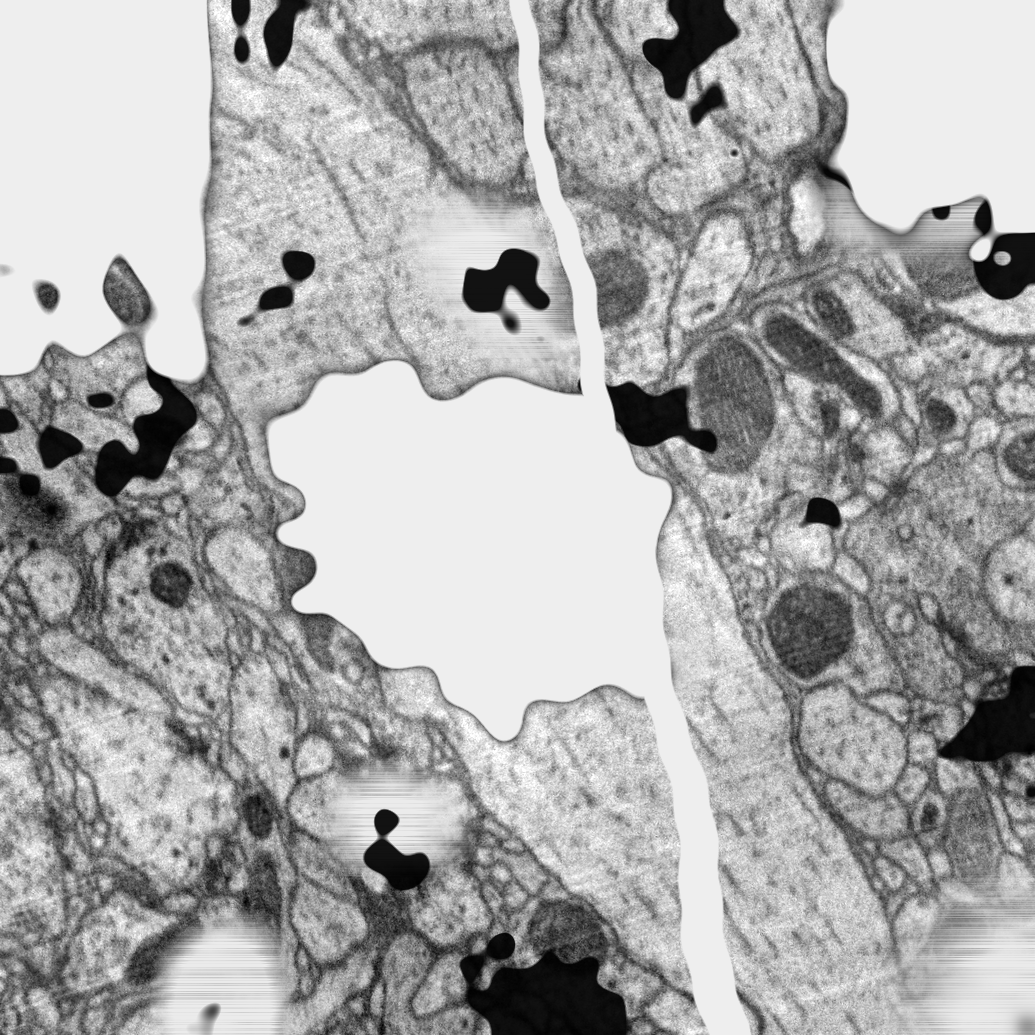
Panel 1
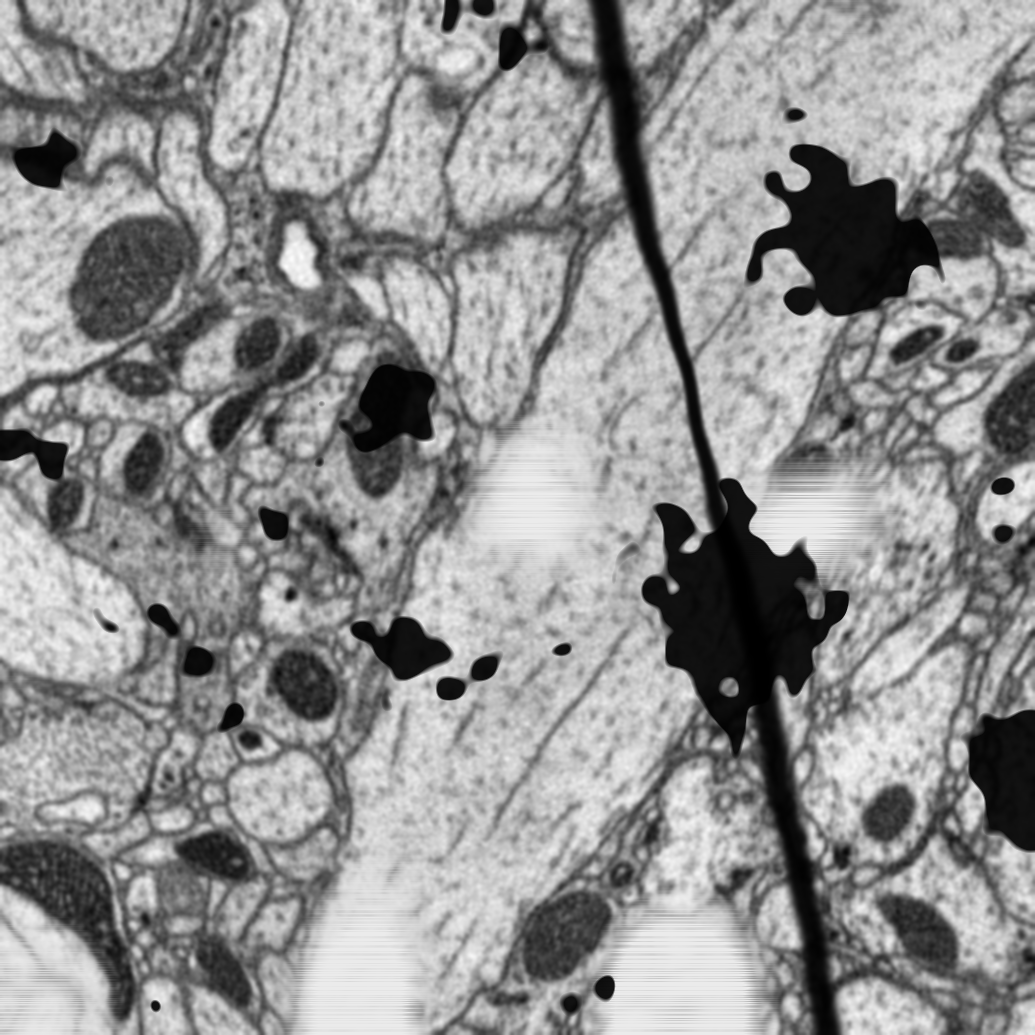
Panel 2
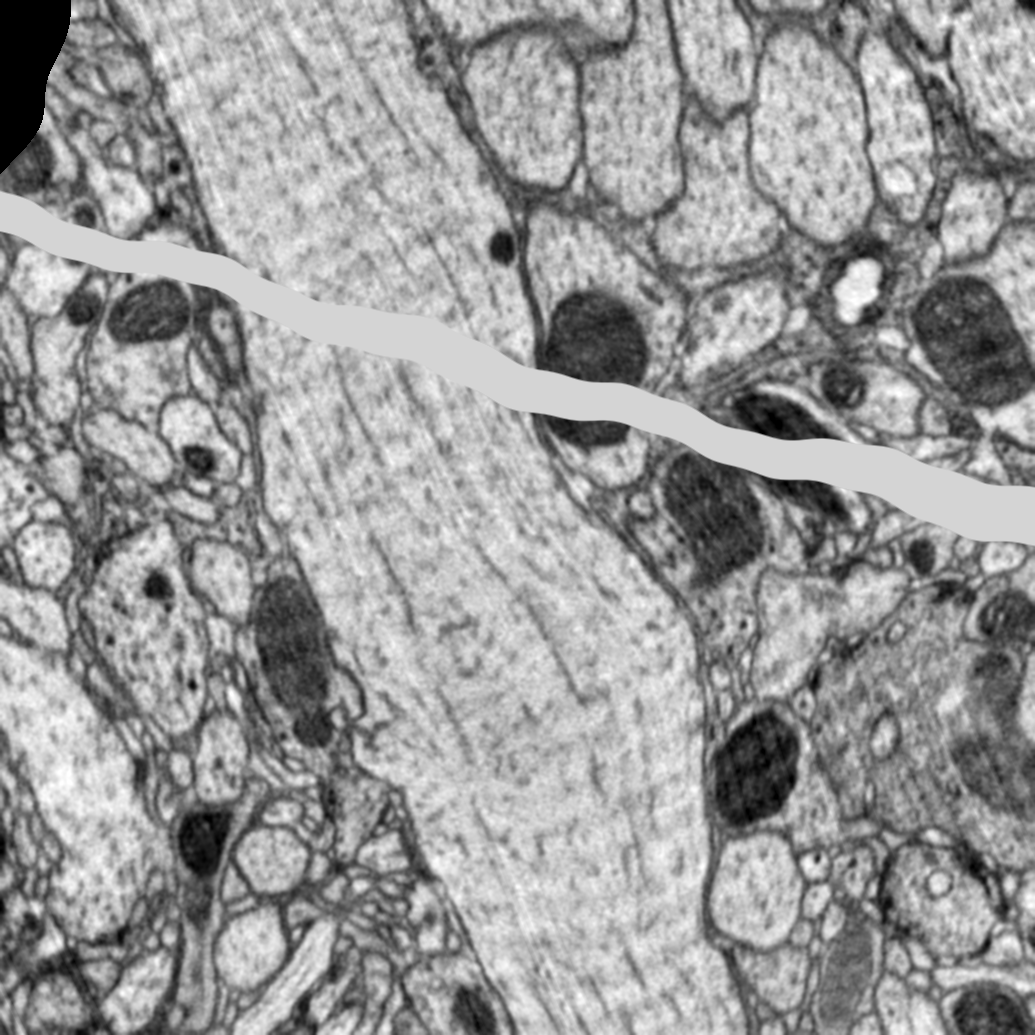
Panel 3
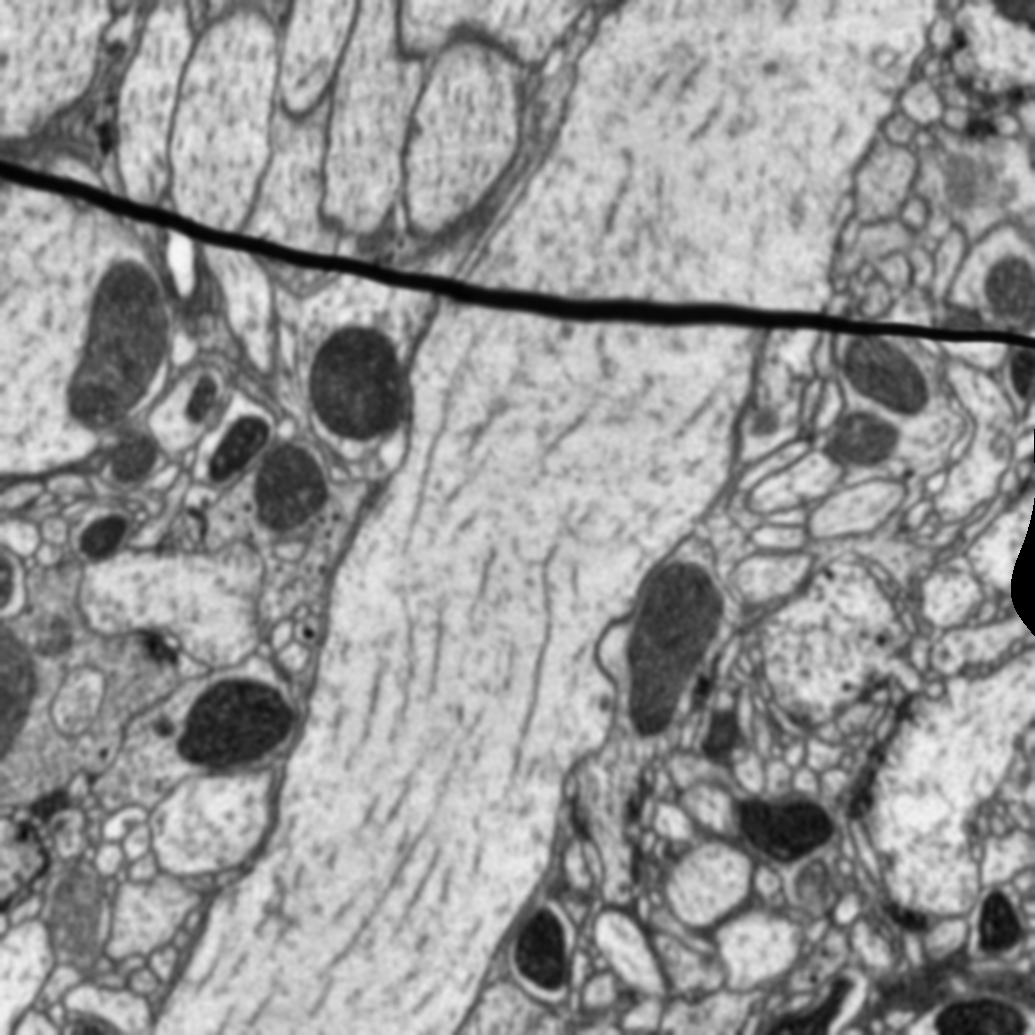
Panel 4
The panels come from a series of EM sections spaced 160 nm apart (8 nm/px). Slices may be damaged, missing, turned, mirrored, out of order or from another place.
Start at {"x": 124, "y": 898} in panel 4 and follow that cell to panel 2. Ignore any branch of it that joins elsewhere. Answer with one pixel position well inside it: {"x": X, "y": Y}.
{"x": 298, "y": 864}

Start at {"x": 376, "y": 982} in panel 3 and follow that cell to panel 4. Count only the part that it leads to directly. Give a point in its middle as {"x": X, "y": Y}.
{"x": 603, "y": 990}

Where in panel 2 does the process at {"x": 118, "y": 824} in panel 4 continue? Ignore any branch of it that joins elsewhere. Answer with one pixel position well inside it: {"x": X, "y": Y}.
{"x": 252, "y": 744}

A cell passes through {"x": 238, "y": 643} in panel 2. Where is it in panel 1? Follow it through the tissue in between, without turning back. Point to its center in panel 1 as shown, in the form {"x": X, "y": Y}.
{"x": 850, "y": 573}

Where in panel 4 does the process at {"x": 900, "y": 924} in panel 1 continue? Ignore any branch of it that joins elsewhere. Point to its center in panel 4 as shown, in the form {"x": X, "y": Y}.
{"x": 130, "y": 1013}

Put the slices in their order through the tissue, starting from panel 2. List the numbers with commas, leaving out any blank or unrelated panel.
2, 1, 3, 4

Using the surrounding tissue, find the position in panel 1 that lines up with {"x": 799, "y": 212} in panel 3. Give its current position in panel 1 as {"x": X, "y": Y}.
{"x": 751, "y": 97}

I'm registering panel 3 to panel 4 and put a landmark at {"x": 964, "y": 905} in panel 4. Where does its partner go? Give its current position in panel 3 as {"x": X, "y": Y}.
{"x": 64, "y": 938}

